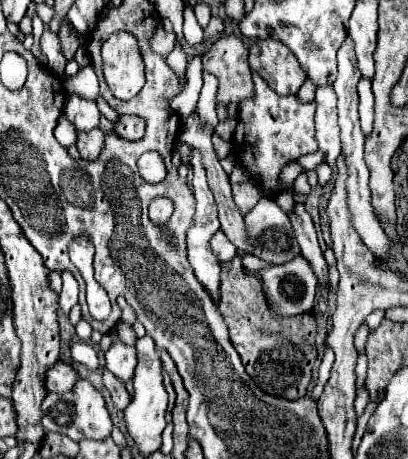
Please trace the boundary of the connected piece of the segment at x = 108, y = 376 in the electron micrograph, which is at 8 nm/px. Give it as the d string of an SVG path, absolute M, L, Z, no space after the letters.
M105 366L103 367L103 384L105 384L105 388L109 390L115 406L117 406L119 410L127 408L127 404L131 402L131 396L129 396L129 392L125 390L125 384L123 384L119 378L115 378Z

